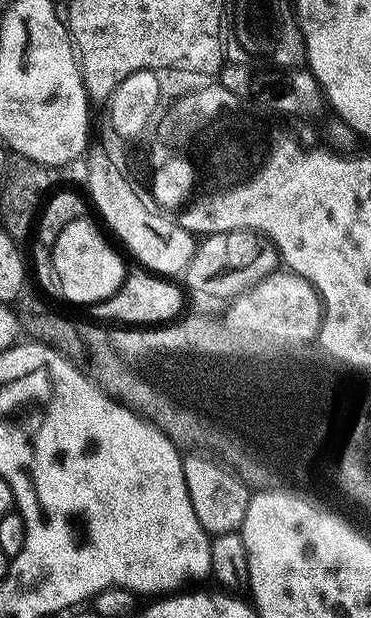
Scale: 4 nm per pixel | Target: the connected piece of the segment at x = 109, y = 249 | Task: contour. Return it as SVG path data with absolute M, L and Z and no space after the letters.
M87 216L74 219L74 223L69 223L50 247L58 292L60 291L66 300L84 307L90 307L96 301L114 295L114 291L118 291L118 287L124 282L126 272L126 264L124 265L123 259L116 254L117 246L110 245L104 239L100 234L99 224L96 226L88 220Z

